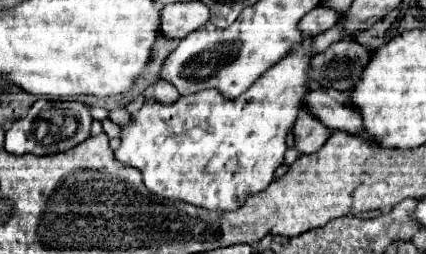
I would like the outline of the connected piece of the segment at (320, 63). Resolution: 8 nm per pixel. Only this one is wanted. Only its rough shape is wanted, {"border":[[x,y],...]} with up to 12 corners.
{"border":[[355,39],[333,43],[311,61],[325,89],[351,93],[373,51]]}

